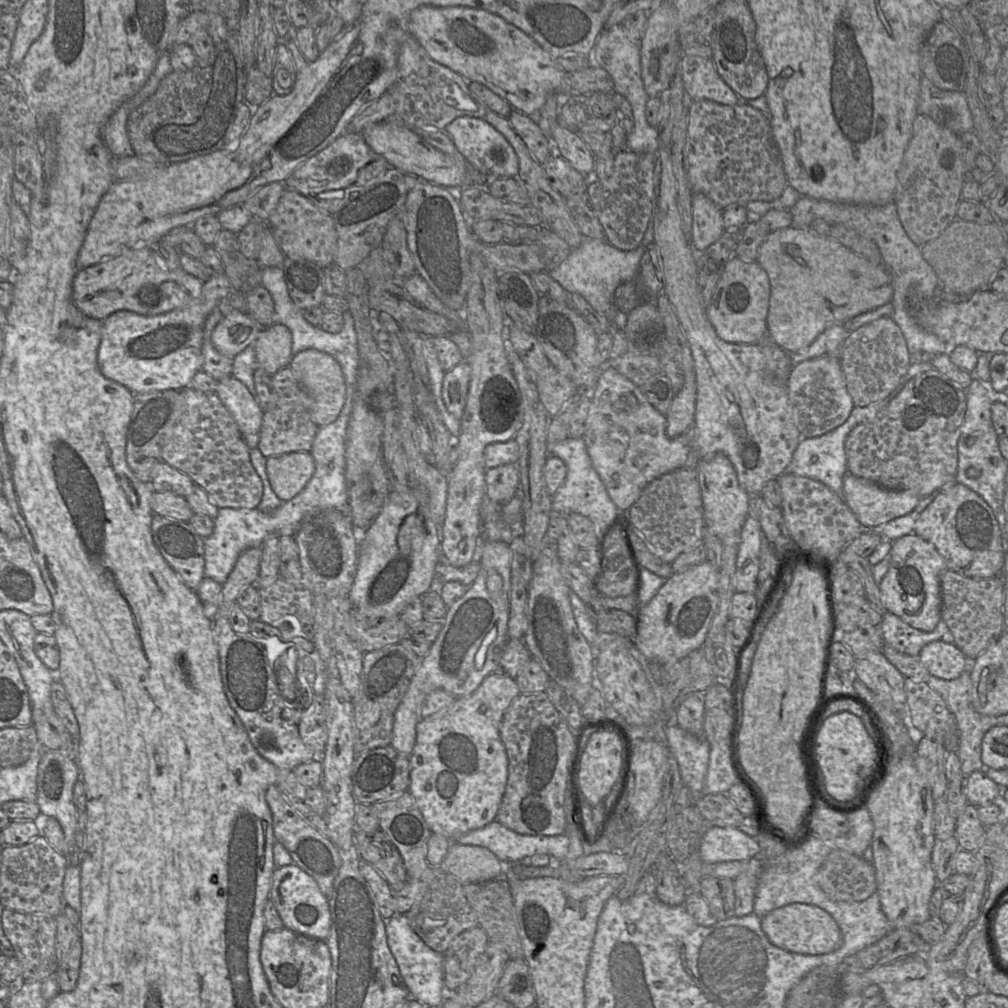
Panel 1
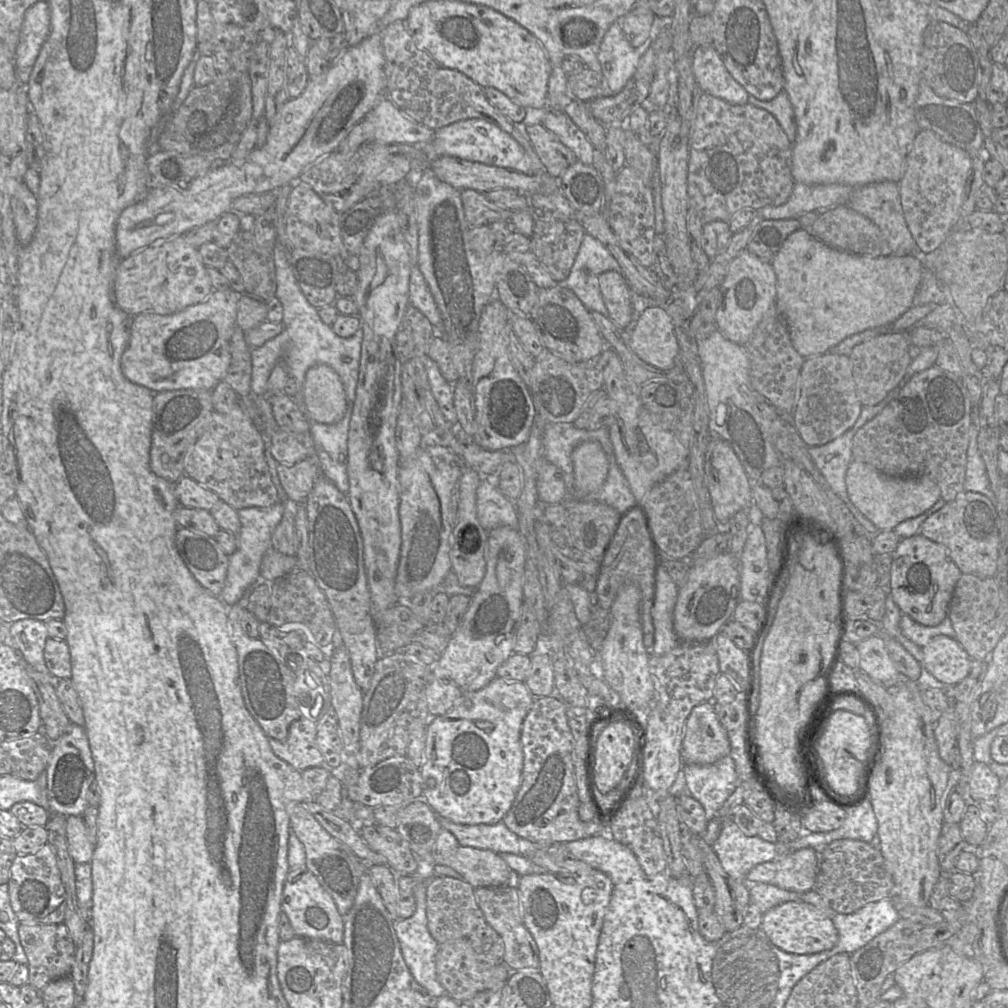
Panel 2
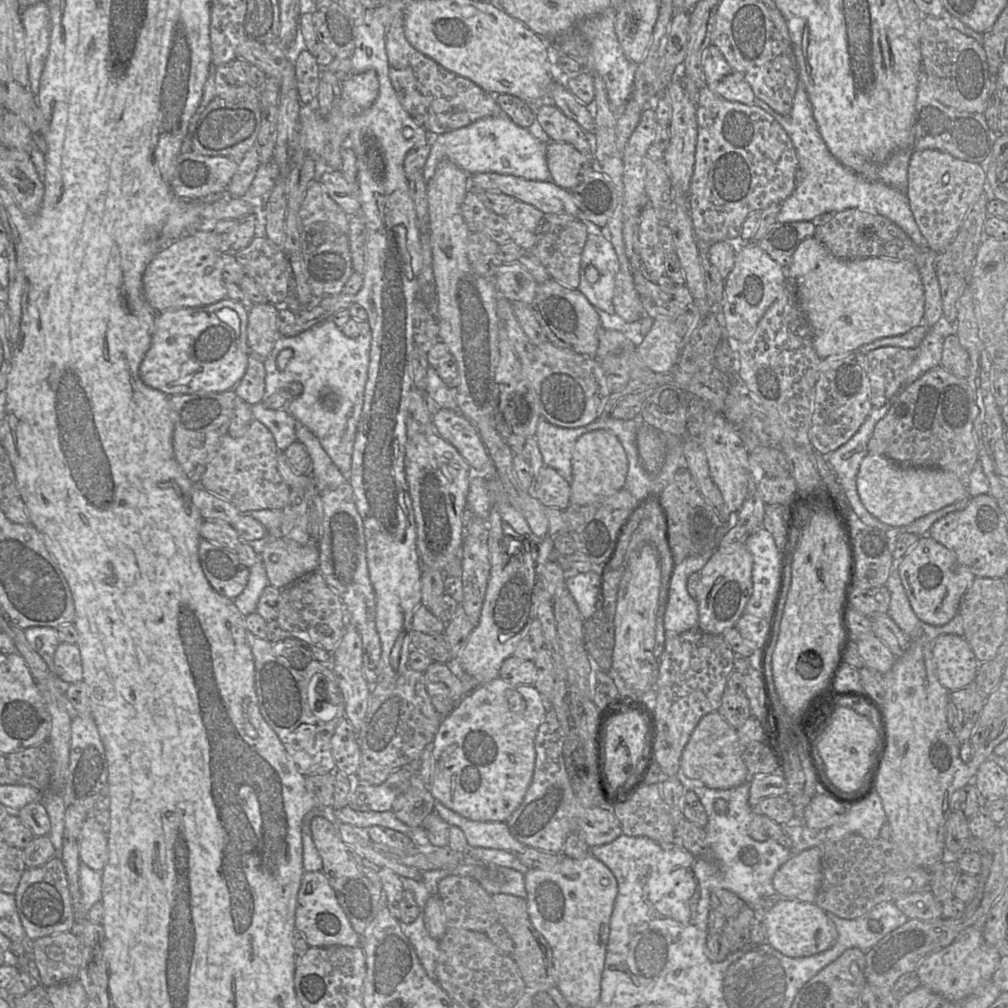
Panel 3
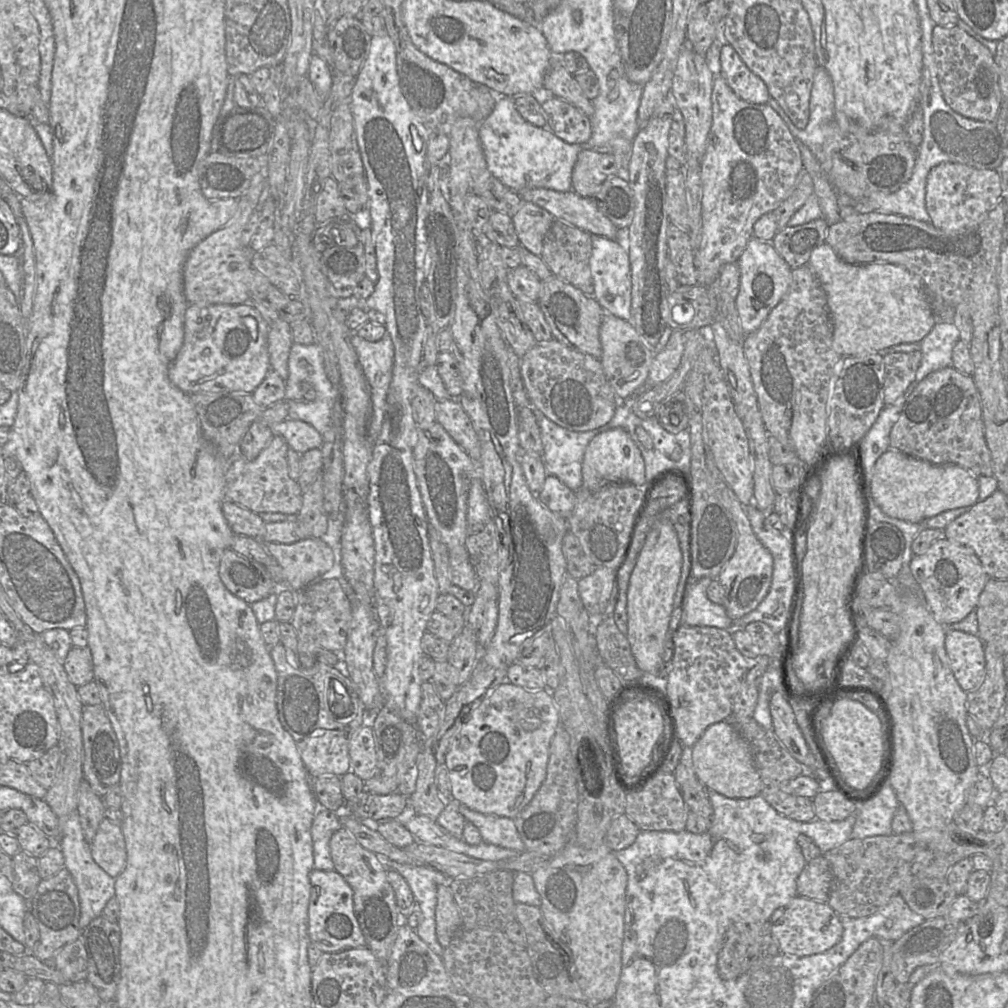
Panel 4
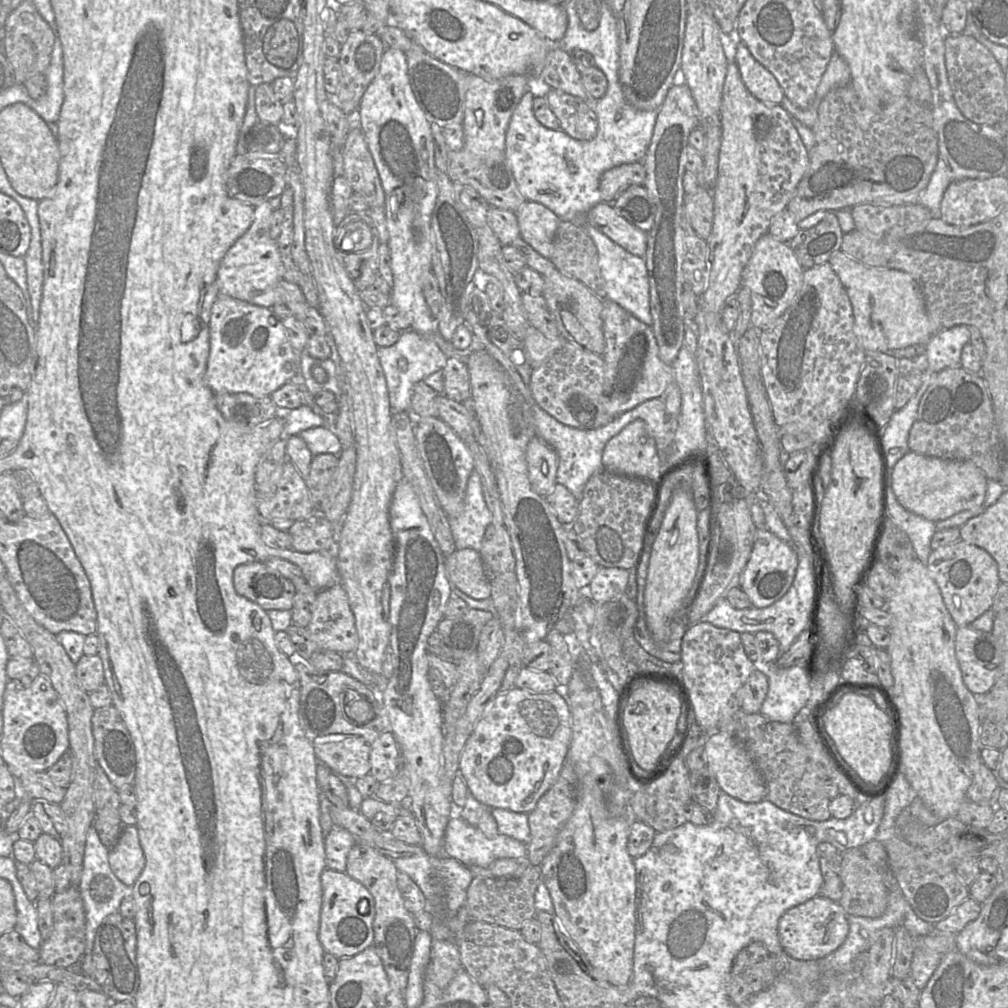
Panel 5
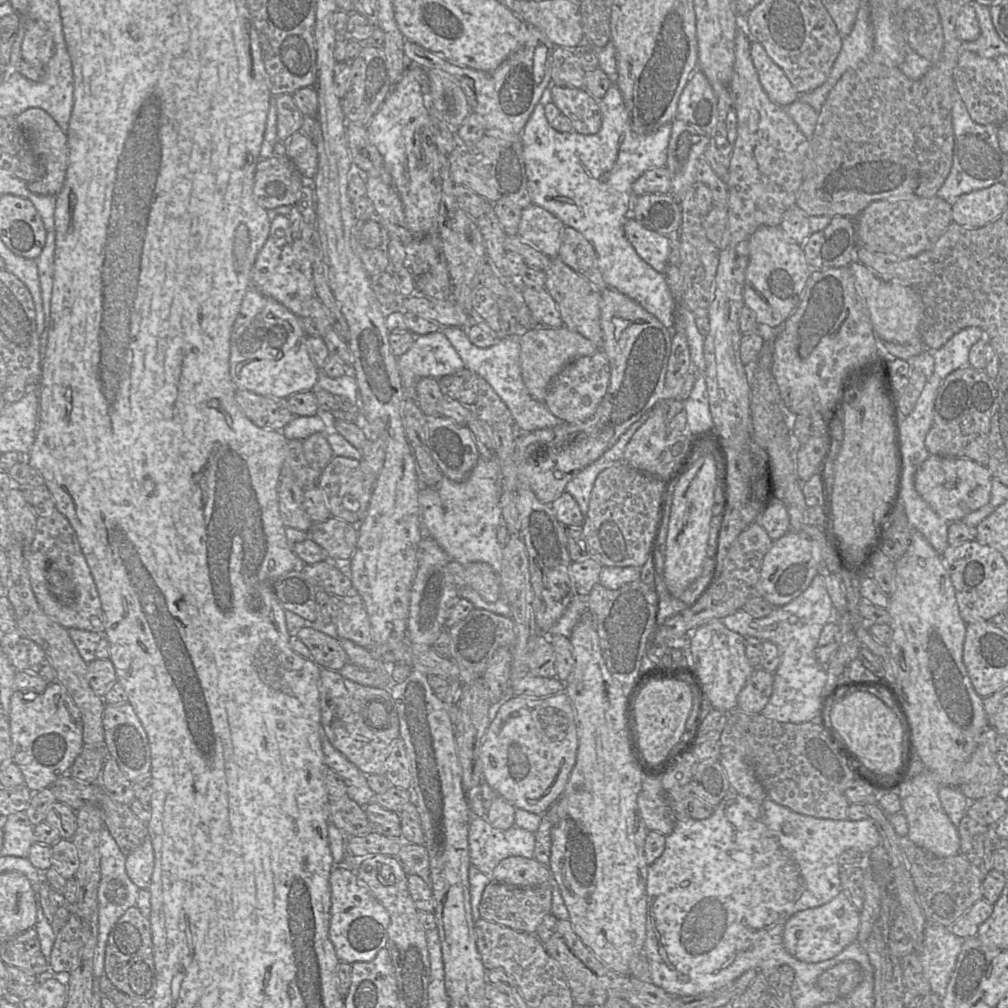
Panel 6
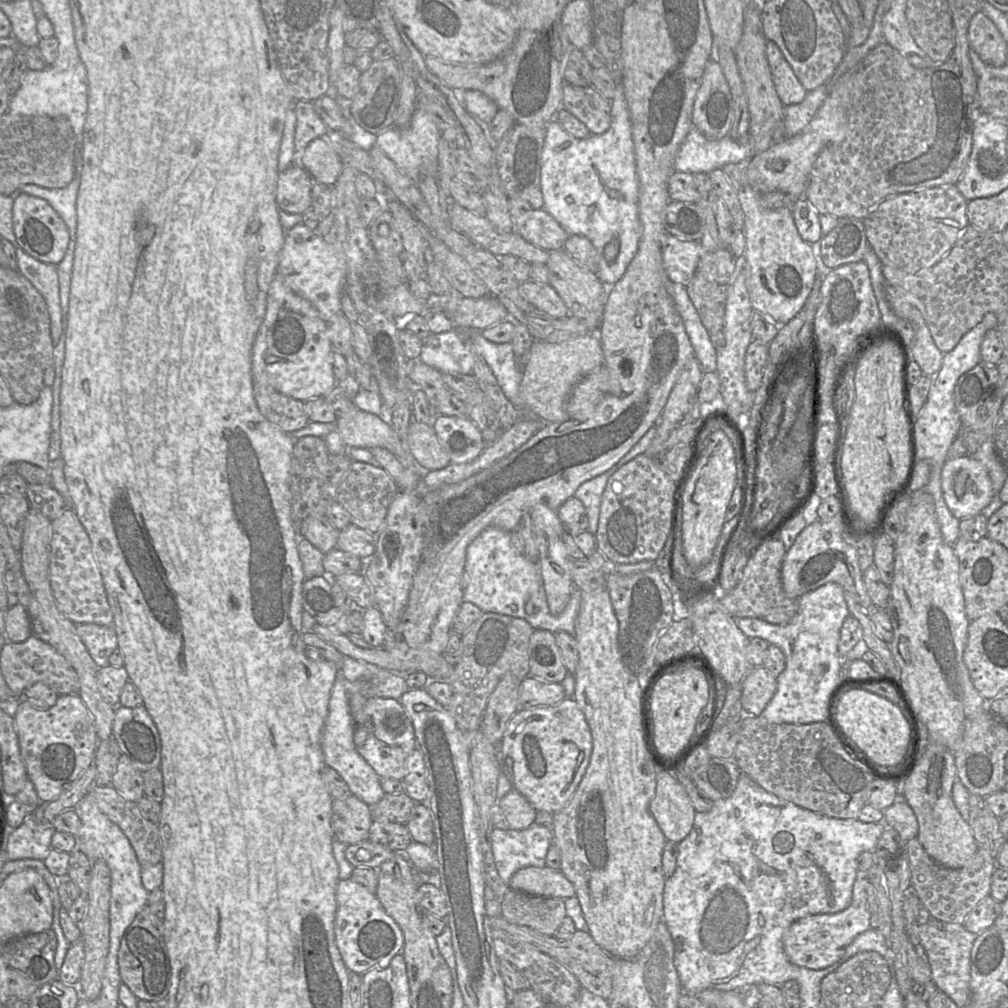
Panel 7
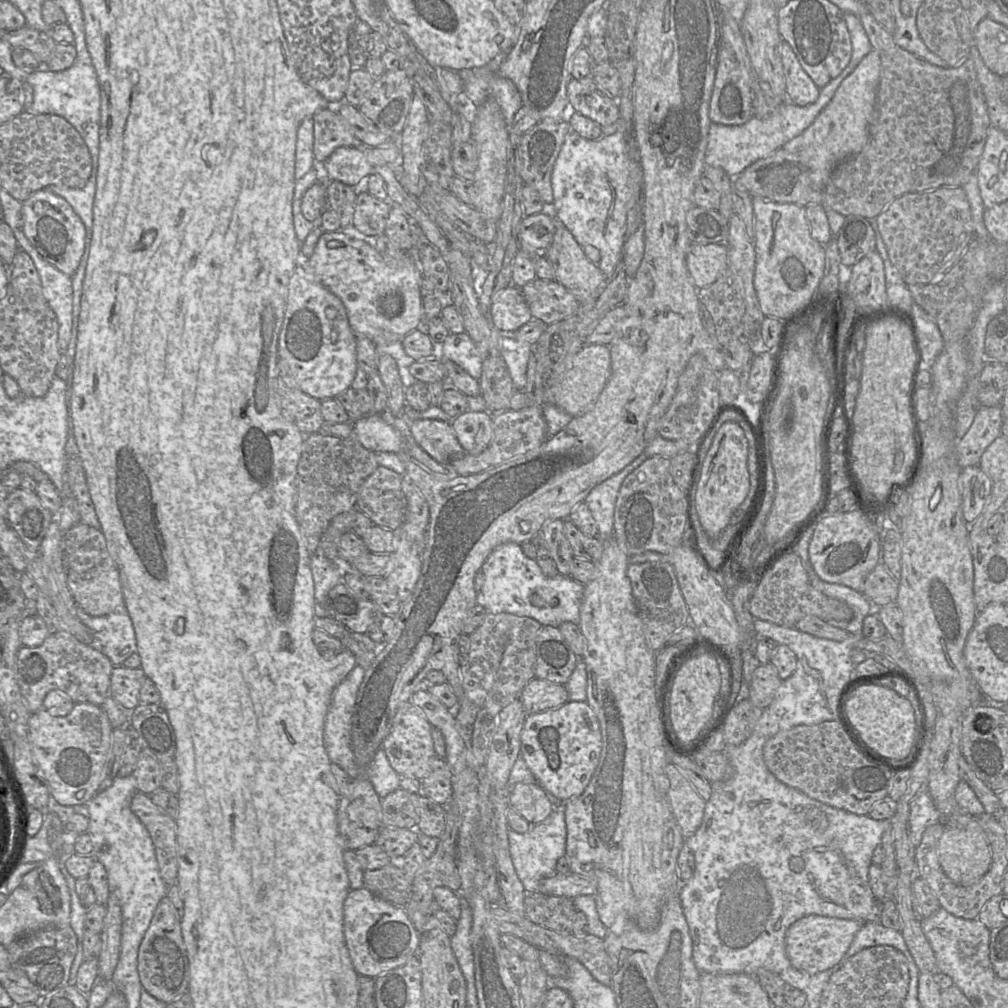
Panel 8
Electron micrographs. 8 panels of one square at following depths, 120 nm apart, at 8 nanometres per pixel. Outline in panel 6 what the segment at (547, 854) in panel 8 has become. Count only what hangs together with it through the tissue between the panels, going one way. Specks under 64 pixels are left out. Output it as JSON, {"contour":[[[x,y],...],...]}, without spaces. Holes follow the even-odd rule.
{"contour":[[[472,817],[468,841],[471,865],[488,876],[505,858],[534,858],[535,833],[517,826],[497,829],[486,818]]]}

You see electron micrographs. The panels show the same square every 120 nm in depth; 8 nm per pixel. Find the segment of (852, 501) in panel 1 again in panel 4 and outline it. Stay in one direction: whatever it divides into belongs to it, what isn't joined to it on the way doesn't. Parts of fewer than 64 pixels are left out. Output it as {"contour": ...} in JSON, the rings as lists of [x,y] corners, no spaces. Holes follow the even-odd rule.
{"contour":[[[889,449],[874,465],[870,493],[875,504],[889,517],[920,523],[947,510],[971,507],[977,502],[977,478],[955,464],[936,465]]]}

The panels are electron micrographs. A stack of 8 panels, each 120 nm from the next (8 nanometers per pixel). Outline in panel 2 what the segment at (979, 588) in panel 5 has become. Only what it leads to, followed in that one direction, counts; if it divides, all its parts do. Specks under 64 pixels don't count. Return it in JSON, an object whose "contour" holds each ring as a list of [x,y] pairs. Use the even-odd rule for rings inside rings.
{"contour":[[[918,533],[901,538],[891,556],[891,595],[902,614],[924,626],[940,624],[947,617],[953,590],[962,575],[946,548]]]}

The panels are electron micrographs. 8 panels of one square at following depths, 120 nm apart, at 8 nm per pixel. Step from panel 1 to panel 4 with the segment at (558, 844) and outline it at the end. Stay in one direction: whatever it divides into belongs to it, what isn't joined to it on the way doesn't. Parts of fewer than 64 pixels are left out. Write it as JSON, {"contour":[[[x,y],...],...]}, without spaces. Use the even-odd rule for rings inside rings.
{"contour":[[[462,804],[458,811],[465,817],[467,822],[474,824],[478,828],[484,843],[518,852],[526,850],[514,819],[494,814],[483,814]]]}

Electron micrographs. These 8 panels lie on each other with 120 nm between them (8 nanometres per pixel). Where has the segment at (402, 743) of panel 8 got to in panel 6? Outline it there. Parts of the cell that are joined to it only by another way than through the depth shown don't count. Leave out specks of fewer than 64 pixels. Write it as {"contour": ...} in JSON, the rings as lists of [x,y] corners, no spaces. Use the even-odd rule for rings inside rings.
{"contour":[[[321,668],[319,691],[321,726],[333,747],[363,774],[384,776],[391,744],[400,738],[399,719],[389,689],[364,686],[344,678],[337,671]],[[370,701],[380,702],[386,707],[389,722],[385,728],[375,729],[365,723],[361,710]]]}

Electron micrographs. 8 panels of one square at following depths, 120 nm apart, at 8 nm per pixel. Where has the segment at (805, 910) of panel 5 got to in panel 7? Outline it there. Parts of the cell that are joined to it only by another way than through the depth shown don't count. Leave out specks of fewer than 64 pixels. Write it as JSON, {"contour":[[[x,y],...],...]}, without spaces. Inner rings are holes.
{"contour":[[[867,874],[858,878],[852,892],[852,901],[843,911],[837,913],[811,914],[794,921],[784,937],[784,950],[788,959],[795,965],[808,969],[824,969],[837,962],[848,945],[871,926],[871,913],[868,905]]]}

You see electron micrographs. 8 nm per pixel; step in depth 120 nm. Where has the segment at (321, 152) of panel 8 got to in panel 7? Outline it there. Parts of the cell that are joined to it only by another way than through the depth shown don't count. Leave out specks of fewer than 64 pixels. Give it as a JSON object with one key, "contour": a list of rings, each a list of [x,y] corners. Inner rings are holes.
{"contour":[[[296,100],[293,110],[296,115],[294,144],[296,151],[296,165],[300,165],[300,158],[308,144],[327,134],[329,128],[316,113],[312,102]]]}

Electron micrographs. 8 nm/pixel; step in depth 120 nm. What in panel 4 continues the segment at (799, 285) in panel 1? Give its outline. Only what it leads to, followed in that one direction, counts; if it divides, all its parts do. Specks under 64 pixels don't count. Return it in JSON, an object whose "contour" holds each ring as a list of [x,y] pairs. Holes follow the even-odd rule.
{"contour":[[[823,244],[815,248],[810,256],[808,266],[811,268],[827,296],[827,304],[833,325],[832,347],[841,357],[850,357],[868,353],[877,353],[881,349],[902,344],[902,343],[920,343],[921,340],[931,331],[936,323],[935,313],[933,313],[930,303],[924,293],[924,290],[915,275],[905,267],[890,263],[868,263],[868,264],[850,264],[842,260],[828,244]]]}

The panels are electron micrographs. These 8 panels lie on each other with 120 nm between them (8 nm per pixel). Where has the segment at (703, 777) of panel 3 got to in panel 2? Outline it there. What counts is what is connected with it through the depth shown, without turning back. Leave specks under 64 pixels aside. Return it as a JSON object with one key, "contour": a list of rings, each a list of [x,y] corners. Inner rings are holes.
{"contour":[[[710,703],[695,706],[689,714],[681,747],[684,764],[709,765],[730,753],[727,732]]]}

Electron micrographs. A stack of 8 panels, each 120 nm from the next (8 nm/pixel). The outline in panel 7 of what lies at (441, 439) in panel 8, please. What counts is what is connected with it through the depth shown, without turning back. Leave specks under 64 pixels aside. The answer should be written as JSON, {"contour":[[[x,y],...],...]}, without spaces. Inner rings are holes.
{"contour":[[[412,421],[407,432],[407,445],[422,467],[438,470],[451,464],[449,455],[439,443],[432,424]]]}

